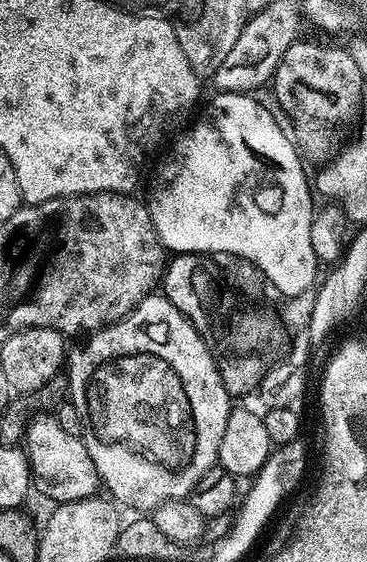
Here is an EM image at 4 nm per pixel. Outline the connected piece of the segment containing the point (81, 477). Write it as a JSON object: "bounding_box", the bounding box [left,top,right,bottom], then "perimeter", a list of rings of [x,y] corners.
{"bounding_box":[24,416,100,503],"perimeter":[[[57,416],[34,417],[24,425],[24,452],[30,472],[42,480],[42,489],[54,503],[84,500],[99,492],[100,482],[96,463],[88,455],[88,447],[78,433],[64,431]]]}

